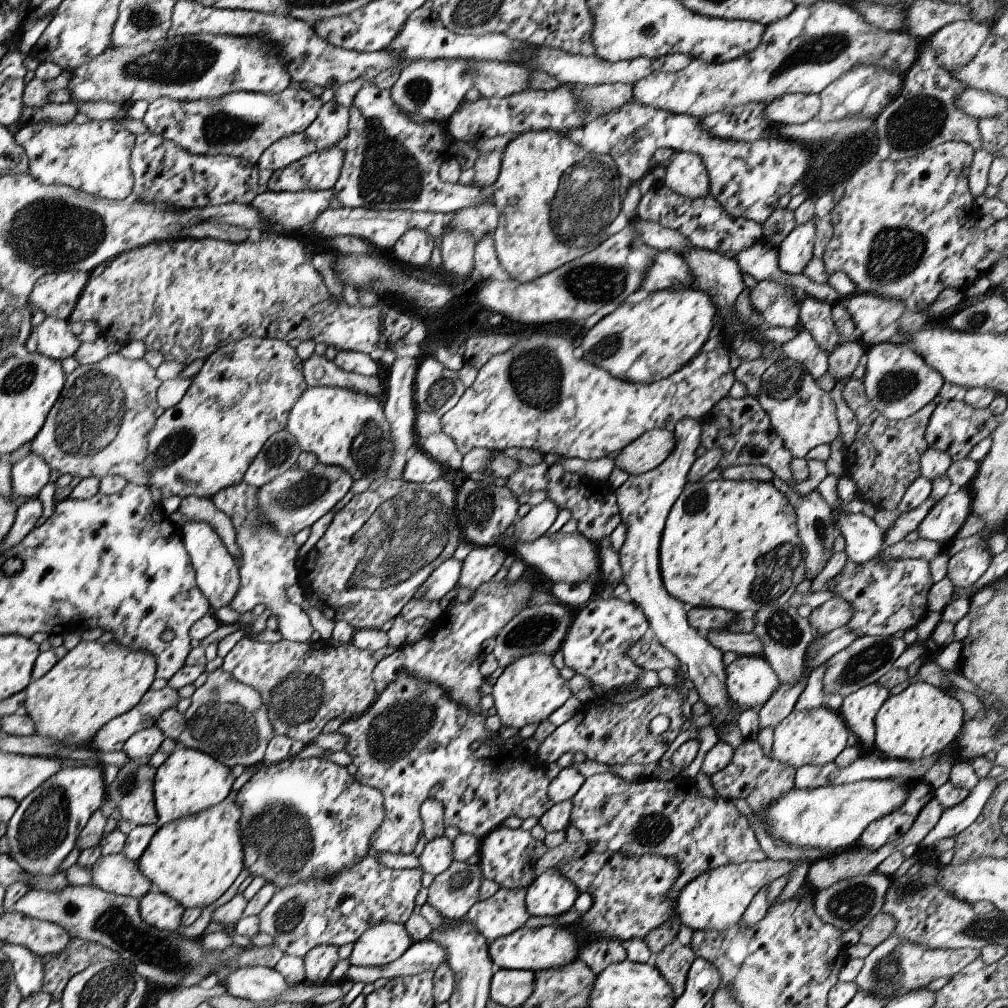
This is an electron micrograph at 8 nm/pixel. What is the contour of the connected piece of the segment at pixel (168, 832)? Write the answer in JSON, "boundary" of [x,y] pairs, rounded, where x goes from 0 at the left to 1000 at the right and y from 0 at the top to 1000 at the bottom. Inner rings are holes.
{"boundary":[[[232,780],[218,798],[172,813],[155,824],[136,853],[139,865],[151,877],[151,884],[173,891],[187,903],[204,901],[230,879],[242,861],[242,839],[238,833],[240,803],[232,794],[237,784]]]}

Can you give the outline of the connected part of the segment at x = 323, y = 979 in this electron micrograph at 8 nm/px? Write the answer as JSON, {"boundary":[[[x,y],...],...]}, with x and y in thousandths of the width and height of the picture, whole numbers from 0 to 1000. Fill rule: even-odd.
{"boundary":[[[317,938],[312,939],[301,948],[303,958],[303,974],[310,977],[319,977],[327,973],[327,965],[338,952],[335,949],[335,939]]]}

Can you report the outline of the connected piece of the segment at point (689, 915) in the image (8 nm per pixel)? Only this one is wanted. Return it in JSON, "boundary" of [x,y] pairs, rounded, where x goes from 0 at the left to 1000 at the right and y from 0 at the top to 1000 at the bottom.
{"boundary":[[[761,851],[756,854],[741,854],[738,856],[723,856],[722,858],[696,865],[681,877],[674,886],[671,903],[679,918],[687,924],[718,924],[728,922],[747,890],[764,875],[779,867],[782,868],[790,859],[789,855],[781,853],[768,854]]]}

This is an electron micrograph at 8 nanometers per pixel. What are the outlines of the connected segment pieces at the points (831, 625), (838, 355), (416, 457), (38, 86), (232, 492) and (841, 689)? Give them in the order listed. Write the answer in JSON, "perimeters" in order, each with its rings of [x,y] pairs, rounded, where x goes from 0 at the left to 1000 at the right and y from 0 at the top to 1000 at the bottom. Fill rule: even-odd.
{"perimeters":[[[[827,591],[818,599],[808,604],[802,615],[808,628],[815,631],[832,622],[840,621],[846,613],[847,607],[847,603],[842,596]]],[[[835,337],[835,340],[822,352],[821,368],[828,373],[830,379],[846,371],[853,356],[859,351],[859,346],[860,344],[855,339]]],[[[413,444],[404,454],[399,476],[415,480],[428,479],[435,476],[441,466],[443,465],[437,462],[425,449]]],[[[63,68],[62,73],[54,79],[40,79],[33,73],[29,75],[24,88],[23,107],[42,107],[49,103],[48,95],[60,87],[65,87],[69,81],[70,70]]],[[[242,477],[213,488],[209,494],[214,504],[230,515],[234,540],[240,550],[237,562],[238,583],[232,595],[228,597],[228,603],[240,611],[246,605],[251,605],[254,600],[262,599],[262,602],[268,603],[269,609],[274,611],[276,625],[281,634],[296,638],[306,637],[312,627],[308,612],[298,600],[288,597],[283,589],[285,583],[299,576],[299,566],[293,560],[298,542],[292,538],[291,532],[280,532],[268,520],[262,518],[254,494],[256,485]]],[[[858,630],[852,632],[844,641],[831,647],[817,659],[819,668],[815,686],[819,692],[825,688],[837,692],[853,682],[869,678],[887,662],[893,649],[901,643],[902,641],[898,639],[897,635],[889,633],[889,631]]]]}

